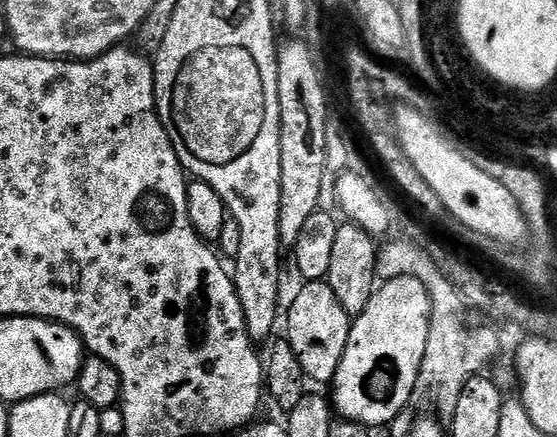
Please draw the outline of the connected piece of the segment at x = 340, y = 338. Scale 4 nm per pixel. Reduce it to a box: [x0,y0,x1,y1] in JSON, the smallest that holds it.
[284,281,352,383]

